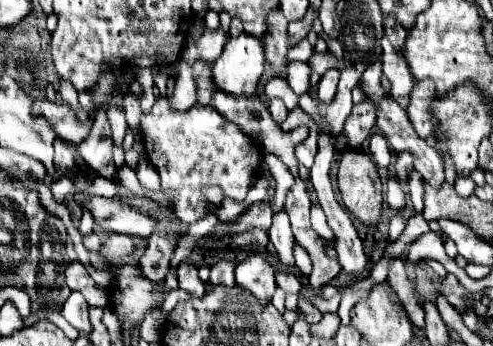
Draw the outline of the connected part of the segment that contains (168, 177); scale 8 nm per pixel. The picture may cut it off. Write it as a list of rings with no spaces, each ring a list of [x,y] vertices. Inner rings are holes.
[[[157,97],[153,109],[141,117],[141,133],[147,157],[161,175],[163,189],[177,189],[169,207],[175,209],[175,215],[185,223],[195,223],[211,215],[209,201],[203,197],[205,187],[217,185],[225,197],[243,201],[251,187],[253,171],[259,171],[261,165],[261,149],[255,147],[253,139],[209,105],[195,103],[189,111],[181,113],[171,109],[167,97]],[[253,151],[257,153],[257,161],[253,159]]]

